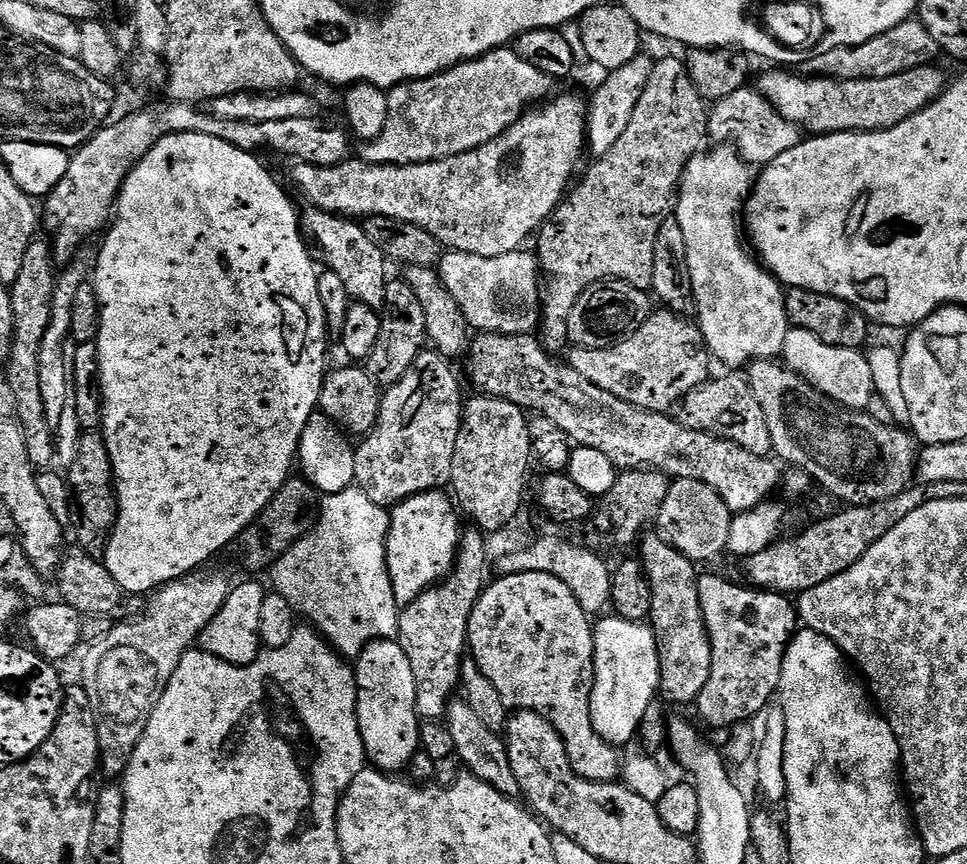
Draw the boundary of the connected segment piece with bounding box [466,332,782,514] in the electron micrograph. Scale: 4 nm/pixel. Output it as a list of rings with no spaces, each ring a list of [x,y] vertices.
[[[480,332],[477,337],[477,340],[475,337],[471,341],[466,353],[468,376],[477,393],[516,404],[529,414],[544,416],[554,427],[564,431],[573,445],[599,450],[601,454],[606,454],[606,458],[610,458],[610,462],[614,462],[618,470],[646,468],[677,480],[697,480],[715,490],[733,514],[751,511],[765,503],[771,497],[768,495],[779,484],[781,487],[781,465],[775,459],[750,454],[750,450],[742,450],[742,446],[734,442],[712,436],[708,432],[690,430],[682,426],[679,419],[672,417],[671,420],[671,415],[647,412],[645,408],[622,402],[622,398],[614,398],[614,394],[606,394],[606,390],[594,386],[594,382],[586,382],[586,378],[582,378],[582,374],[578,374],[578,370],[568,363],[560,361],[559,364],[556,361],[559,359],[549,354],[535,335],[503,336],[497,332]]]

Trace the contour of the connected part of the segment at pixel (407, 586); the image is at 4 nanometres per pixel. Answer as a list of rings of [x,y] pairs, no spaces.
[[[442,490],[428,491],[423,492],[422,494],[411,496],[410,498],[403,500],[402,503],[395,505],[391,509],[390,515],[391,530],[388,531],[387,538],[387,568],[388,573],[391,576],[391,585],[394,587],[395,602],[403,610],[403,608],[414,602],[414,600],[420,597],[428,588],[432,588],[433,585],[440,583],[441,580],[449,575],[456,561],[456,551],[459,548],[460,537],[462,535],[462,527],[460,528],[460,524],[458,522],[458,518],[460,519],[460,516],[457,507],[453,502],[453,499],[445,491]]]

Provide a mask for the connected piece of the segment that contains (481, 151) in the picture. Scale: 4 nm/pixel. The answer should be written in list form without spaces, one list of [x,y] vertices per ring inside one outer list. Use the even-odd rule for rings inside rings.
[[[558,96],[525,112],[510,130],[466,154],[425,164],[368,164],[359,158],[349,158],[338,166],[319,168],[296,162],[291,165],[292,180],[313,208],[349,218],[385,216],[410,222],[430,230],[445,249],[498,258],[523,249],[527,245],[524,243],[531,241],[556,213],[577,175],[580,155],[585,155],[589,105],[580,96]]]

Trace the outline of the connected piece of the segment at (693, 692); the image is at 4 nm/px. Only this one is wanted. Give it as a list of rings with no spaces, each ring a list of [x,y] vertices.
[[[645,535],[639,541],[638,558],[644,564],[644,569],[650,582],[652,594],[652,614],[650,627],[656,633],[656,645],[658,646],[658,658],[660,659],[660,690],[659,699],[665,705],[688,704],[695,705],[698,694],[702,694],[703,687],[710,680],[710,666],[712,665],[712,651],[710,650],[710,638],[702,618],[702,606],[698,602],[698,571],[697,565],[686,554],[682,554],[674,546],[670,546],[659,535]]]

